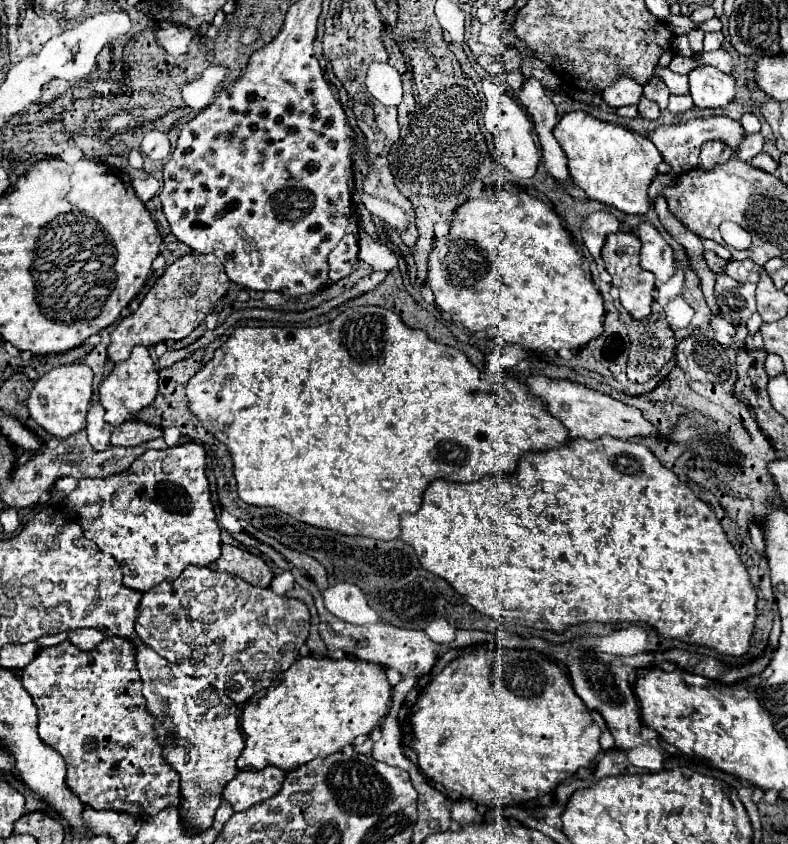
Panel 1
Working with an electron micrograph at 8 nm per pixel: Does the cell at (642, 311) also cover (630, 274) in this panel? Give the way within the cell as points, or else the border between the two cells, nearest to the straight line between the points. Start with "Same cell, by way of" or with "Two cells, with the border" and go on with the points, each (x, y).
Same cell, by way of (637, 304)

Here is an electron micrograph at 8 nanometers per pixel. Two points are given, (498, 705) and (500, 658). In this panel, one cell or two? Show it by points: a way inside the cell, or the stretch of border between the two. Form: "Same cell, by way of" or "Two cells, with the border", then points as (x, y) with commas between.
Same cell, by way of (498, 682)

